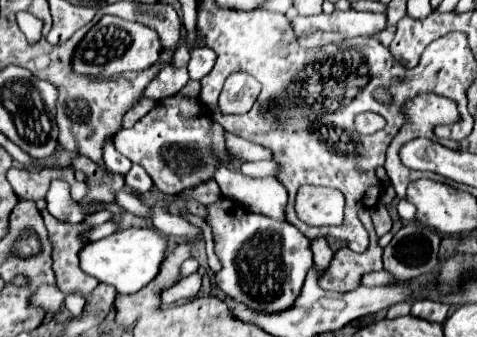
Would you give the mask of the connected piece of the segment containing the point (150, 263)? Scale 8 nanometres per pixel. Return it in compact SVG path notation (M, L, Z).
M128 228L102 240L88 242L80 250L80 268L102 284L110 284L118 294L134 294L144 288L160 268L166 254L166 238L154 228Z

